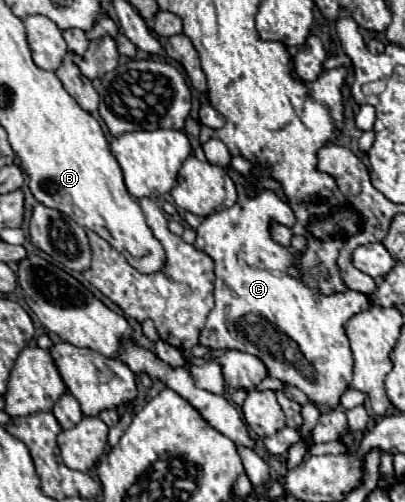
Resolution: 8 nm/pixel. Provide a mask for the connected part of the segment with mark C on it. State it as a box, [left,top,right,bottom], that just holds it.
[194,176,370,406]

